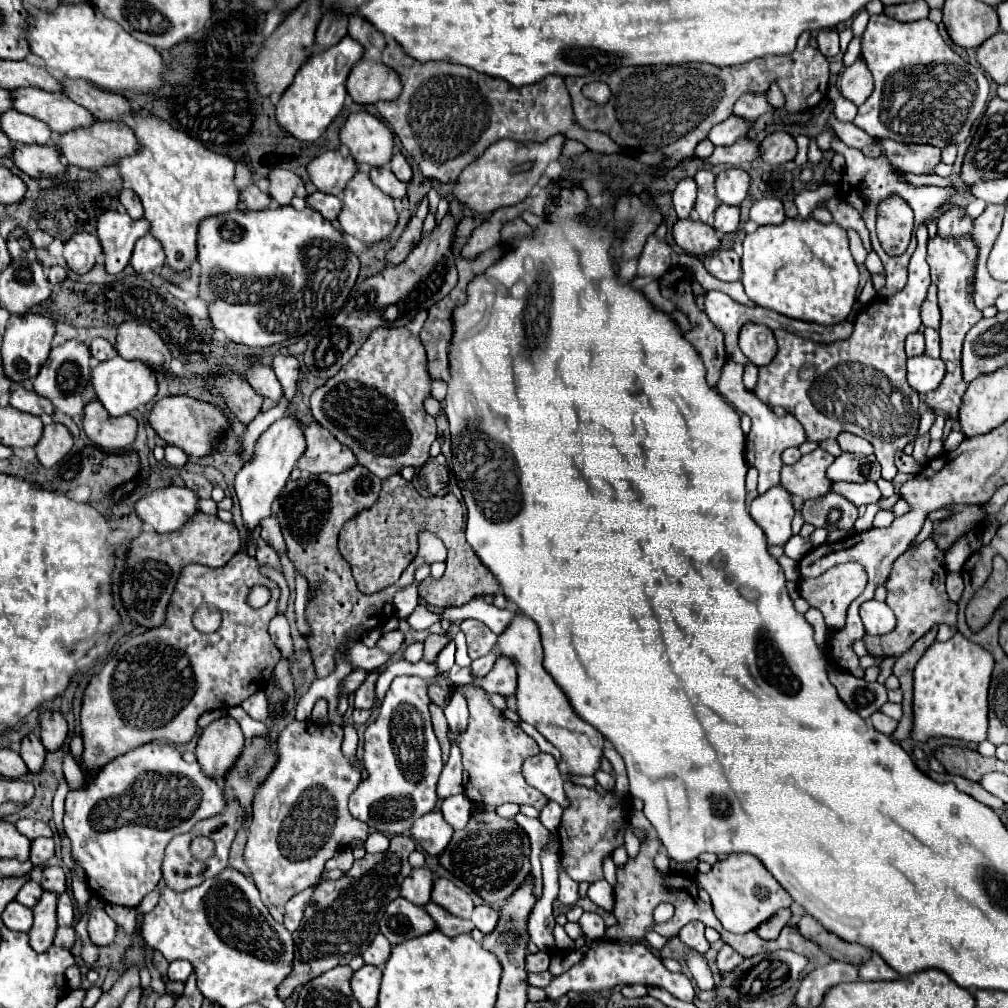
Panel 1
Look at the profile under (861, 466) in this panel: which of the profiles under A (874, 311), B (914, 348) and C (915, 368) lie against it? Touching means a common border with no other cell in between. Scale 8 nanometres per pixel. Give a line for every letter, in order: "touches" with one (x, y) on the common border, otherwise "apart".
A: touches (878, 462)
B: apart
C: apart

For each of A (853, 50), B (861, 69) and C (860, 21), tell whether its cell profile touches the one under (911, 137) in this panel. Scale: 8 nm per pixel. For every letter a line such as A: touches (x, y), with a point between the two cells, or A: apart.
A: touches (861, 45)
B: touches (872, 80)
C: touches (866, 25)

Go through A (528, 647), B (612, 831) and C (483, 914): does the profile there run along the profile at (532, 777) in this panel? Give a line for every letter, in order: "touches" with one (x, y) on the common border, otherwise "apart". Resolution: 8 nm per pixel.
A: touches (560, 771)
B: touches (567, 795)
C: apart

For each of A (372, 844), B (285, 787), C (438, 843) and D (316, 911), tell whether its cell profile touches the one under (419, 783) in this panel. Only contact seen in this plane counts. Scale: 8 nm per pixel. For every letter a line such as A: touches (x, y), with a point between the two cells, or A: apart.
A: touches (379, 831)
B: touches (352, 793)
C: touches (419, 818)
D: touches (400, 834)

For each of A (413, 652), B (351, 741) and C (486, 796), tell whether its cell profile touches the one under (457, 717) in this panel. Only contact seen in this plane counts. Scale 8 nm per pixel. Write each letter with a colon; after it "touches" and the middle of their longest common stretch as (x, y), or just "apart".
A: apart
B: apart
C: touches (467, 711)

